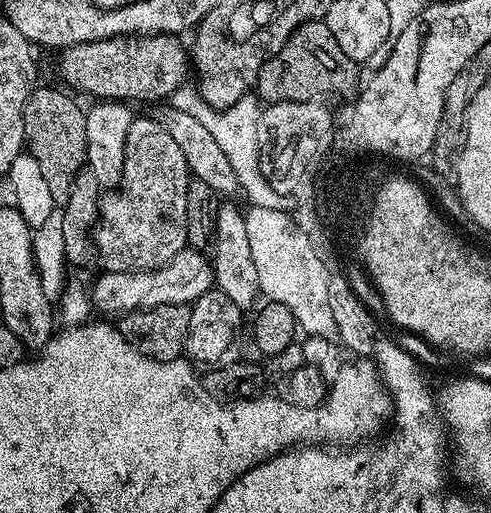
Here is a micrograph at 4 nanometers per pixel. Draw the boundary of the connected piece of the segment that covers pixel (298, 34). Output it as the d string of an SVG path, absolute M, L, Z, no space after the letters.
M316 19L300 24L288 36L285 45L263 63L258 71L256 95L266 105L303 103L309 99L318 101L326 97L322 95L353 96L359 86L358 71L359 64L350 59L344 49L340 49L336 37L332 37L332 29L328 29L322 19Z

